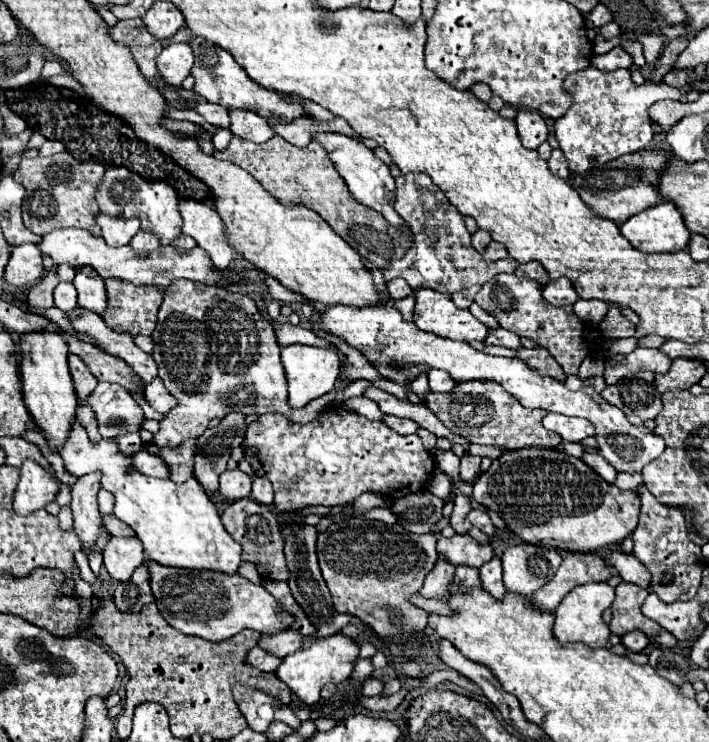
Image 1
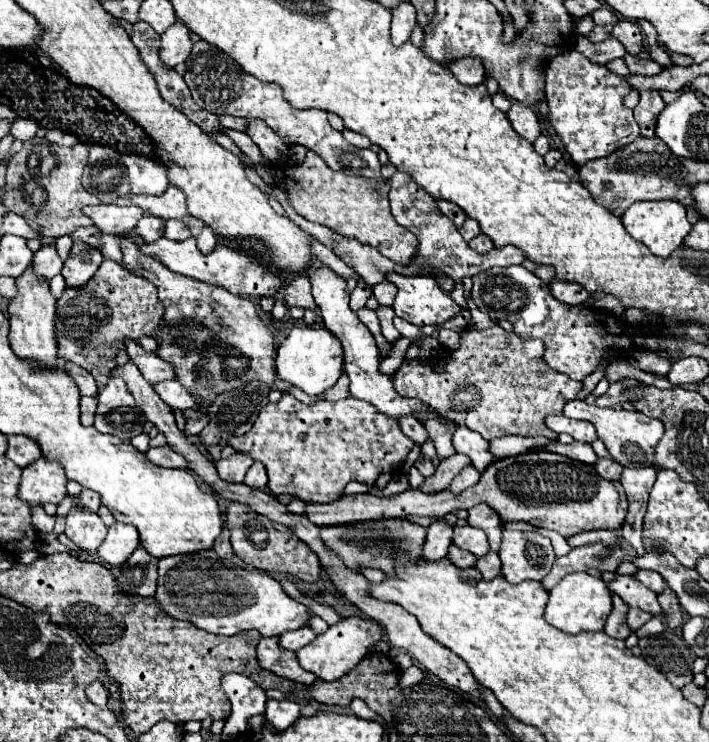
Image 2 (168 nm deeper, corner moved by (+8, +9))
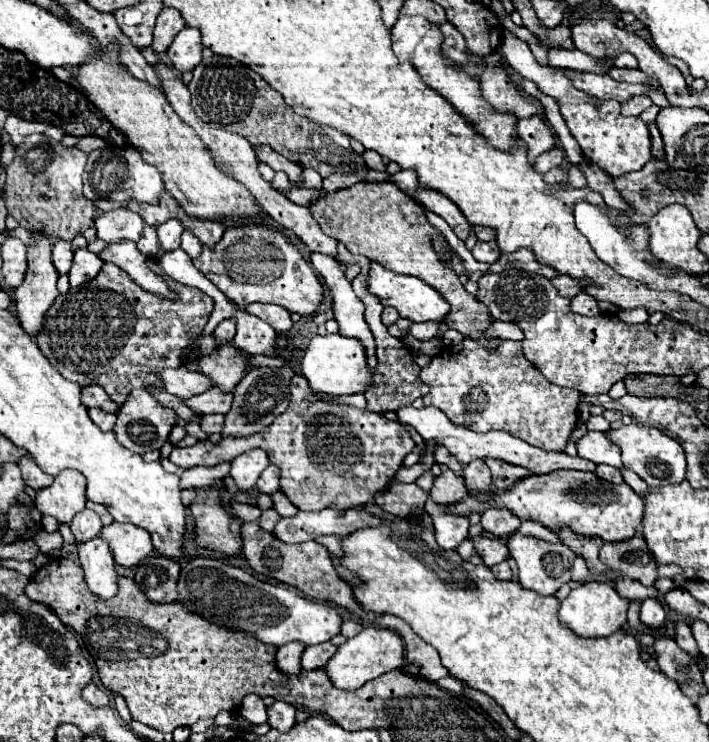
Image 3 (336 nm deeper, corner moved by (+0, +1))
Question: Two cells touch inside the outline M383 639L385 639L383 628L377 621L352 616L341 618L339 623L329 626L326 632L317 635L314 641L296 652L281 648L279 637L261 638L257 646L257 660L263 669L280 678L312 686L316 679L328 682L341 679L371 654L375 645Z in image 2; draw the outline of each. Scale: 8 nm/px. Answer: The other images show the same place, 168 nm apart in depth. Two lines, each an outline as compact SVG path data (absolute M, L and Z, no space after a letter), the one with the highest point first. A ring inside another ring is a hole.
M352 616L341 618L339 623L329 626L326 632L317 635L314 641L295 653L302 669L314 674L317 679L331 682L353 671L383 639L385 639L383 628L377 621L367 617Z
M279 637L261 638L257 646L257 660L263 669L292 682L312 686L317 679L314 674L302 669L295 651L281 648Z

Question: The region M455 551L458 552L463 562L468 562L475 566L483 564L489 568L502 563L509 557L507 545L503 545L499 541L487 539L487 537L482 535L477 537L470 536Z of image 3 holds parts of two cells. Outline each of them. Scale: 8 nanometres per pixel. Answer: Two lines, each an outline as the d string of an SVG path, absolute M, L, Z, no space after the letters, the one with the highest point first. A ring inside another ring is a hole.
M478 535L477 537L470 536L469 538L472 540L472 544L474 544L476 553L482 558L483 565L489 568L502 563L502 561L509 557L507 545L503 545L499 541L487 539L487 537L483 537L482 535Z
M465 539L458 548L455 549L460 555L460 558L463 562L468 562L471 565L480 565L483 564L482 558L478 556L474 549L474 544L472 544L472 540Z

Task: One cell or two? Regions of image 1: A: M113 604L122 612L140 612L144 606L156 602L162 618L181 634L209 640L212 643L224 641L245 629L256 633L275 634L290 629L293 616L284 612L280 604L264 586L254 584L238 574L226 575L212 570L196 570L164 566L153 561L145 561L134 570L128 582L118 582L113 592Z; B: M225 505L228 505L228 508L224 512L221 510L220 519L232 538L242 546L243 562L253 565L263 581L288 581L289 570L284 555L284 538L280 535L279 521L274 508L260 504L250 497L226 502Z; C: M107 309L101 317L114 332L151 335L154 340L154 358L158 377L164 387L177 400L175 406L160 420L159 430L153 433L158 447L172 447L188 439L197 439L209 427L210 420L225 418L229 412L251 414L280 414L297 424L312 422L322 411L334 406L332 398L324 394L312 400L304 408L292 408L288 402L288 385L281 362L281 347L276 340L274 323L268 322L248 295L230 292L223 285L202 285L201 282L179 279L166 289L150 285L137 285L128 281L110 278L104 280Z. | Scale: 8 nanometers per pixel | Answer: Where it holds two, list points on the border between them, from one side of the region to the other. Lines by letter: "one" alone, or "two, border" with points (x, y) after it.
A: two, border (145, 563), (151, 593), (155, 601)
B: one
C: two, border (162, 289), (162, 301), (159, 305), (156, 323), (151, 334)

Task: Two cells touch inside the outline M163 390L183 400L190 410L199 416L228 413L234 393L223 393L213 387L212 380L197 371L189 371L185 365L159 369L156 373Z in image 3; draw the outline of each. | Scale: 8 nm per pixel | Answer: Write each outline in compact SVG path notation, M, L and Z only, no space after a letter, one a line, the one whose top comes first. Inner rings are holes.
M183 364L176 368L159 369L156 376L160 379L164 391L182 400L213 387L212 380L197 371L189 371Z
M211 387L204 393L185 398L183 403L199 416L210 414L225 415L231 408L233 398L233 392L223 393L220 389Z

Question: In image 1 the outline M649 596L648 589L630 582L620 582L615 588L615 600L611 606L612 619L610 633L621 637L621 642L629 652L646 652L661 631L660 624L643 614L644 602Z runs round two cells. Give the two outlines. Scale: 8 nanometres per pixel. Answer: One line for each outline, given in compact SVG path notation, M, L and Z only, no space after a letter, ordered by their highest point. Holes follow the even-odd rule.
M620 582L615 588L615 600L611 606L612 619L609 623L610 633L624 636L633 630L644 632L654 643L661 631L660 624L643 614L644 602L649 596L648 589L630 582Z
M633 630L621 637L621 642L629 652L646 652L647 649L653 644L645 635L644 632Z

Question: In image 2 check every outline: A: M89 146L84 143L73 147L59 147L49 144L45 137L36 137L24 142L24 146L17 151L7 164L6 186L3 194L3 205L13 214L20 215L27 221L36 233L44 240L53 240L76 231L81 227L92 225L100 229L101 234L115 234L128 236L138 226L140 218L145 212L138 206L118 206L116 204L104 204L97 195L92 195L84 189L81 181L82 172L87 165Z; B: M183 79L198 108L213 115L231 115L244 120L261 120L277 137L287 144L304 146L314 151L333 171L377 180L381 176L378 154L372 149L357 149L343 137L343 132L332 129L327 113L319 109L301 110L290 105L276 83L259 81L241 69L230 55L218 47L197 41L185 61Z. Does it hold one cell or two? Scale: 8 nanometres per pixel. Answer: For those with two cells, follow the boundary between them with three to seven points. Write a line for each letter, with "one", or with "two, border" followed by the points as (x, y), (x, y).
A: two, border (100, 203), (85, 205), (82, 208), (82, 211), (93, 224)
B: one

